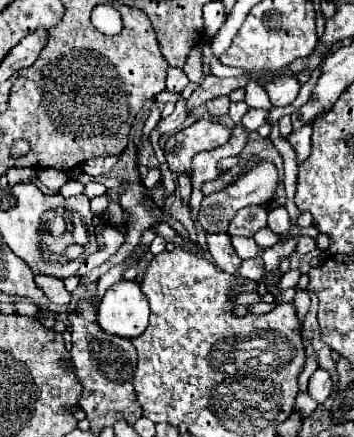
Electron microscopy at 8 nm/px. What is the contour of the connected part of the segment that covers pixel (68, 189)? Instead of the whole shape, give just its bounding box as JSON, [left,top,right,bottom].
[61,181,83,197]

